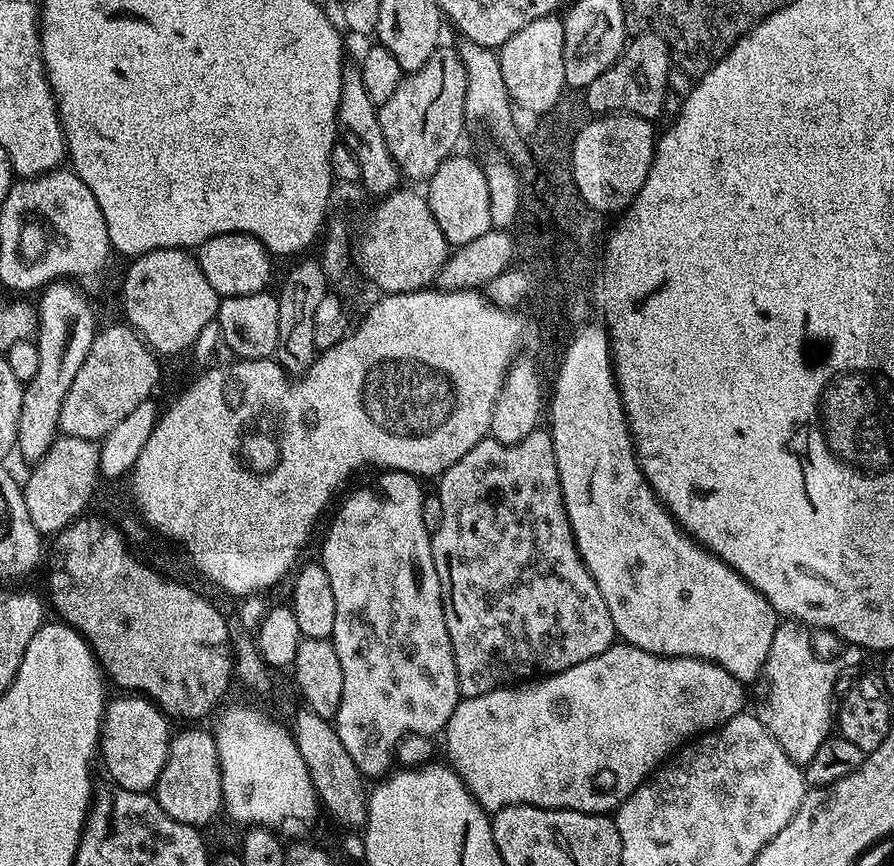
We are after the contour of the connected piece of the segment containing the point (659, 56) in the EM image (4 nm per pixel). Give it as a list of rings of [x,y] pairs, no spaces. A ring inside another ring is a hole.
[[[654,32],[632,36],[613,62],[583,93],[582,100],[592,114],[627,114],[650,121],[664,108],[664,99],[670,96],[670,57],[668,43]]]

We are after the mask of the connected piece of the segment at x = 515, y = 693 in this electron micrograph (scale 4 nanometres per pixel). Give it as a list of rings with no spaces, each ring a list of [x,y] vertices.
[[[617,642],[613,644],[611,648],[606,649],[602,654],[598,654],[586,662],[578,662],[578,666],[570,666],[566,670],[555,672],[552,676],[537,679],[535,682],[520,682],[515,686],[496,688],[492,692],[487,692],[481,696],[469,696],[461,699],[459,706],[454,710],[454,714],[450,718],[448,727],[445,728],[442,733],[442,739],[448,743],[448,757],[446,757],[446,760],[451,767],[455,768],[458,775],[463,778],[464,785],[468,787],[468,792],[478,803],[480,803],[480,805],[482,805],[484,811],[489,814],[494,814],[506,806],[514,806],[515,804],[529,804],[530,806],[538,806],[539,808],[565,808],[566,810],[574,810],[575,812],[599,812],[601,814],[612,814],[615,813],[616,809],[624,803],[625,798],[627,798],[628,795],[639,786],[639,784],[644,783],[644,781],[647,780],[661,764],[669,759],[670,754],[679,752],[685,744],[689,743],[689,741],[697,735],[697,733],[703,734],[713,731],[727,722],[730,718],[734,718],[735,716],[740,715],[741,712],[745,711],[746,704],[744,704],[744,688],[745,685],[738,678],[734,678],[734,674],[722,670],[722,666],[711,664],[708,660],[696,660],[692,656],[655,656],[653,652],[647,652],[641,648],[635,648],[632,644]]]

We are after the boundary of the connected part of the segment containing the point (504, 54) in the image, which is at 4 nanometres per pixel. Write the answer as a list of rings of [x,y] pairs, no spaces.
[[[550,15],[530,22],[500,47],[498,55],[504,85],[513,105],[521,104],[528,112],[551,113],[566,92],[563,19]]]

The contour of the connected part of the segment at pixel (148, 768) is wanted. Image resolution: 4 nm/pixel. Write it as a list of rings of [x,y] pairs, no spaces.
[[[124,694],[121,697],[121,700],[107,701],[100,727],[98,752],[102,760],[104,756],[104,768],[116,788],[151,793],[158,782],[158,774],[162,774],[162,766],[166,766],[170,720],[147,698],[136,694]]]

